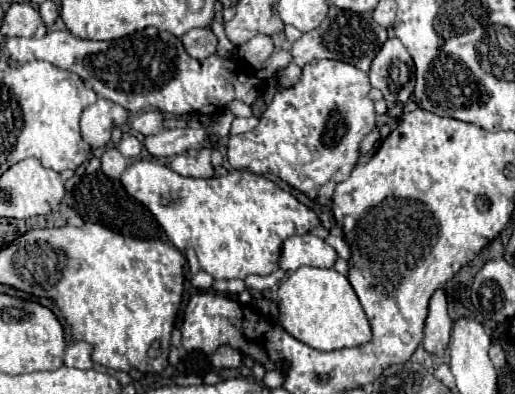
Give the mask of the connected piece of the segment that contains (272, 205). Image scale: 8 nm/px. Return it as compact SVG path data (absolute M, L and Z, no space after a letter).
M137 160L129 164L129 168L121 174L121 184L135 200L151 210L175 248L179 248L181 252L193 248L197 252L201 270L209 272L215 280L243 280L249 274L271 274L273 270L277 270L283 240L293 236L295 232L307 234L311 226L319 226L313 210L303 206L289 192L283 192L275 182L247 170L233 170L227 176L219 178L183 178L169 166L161 166L155 160Z

